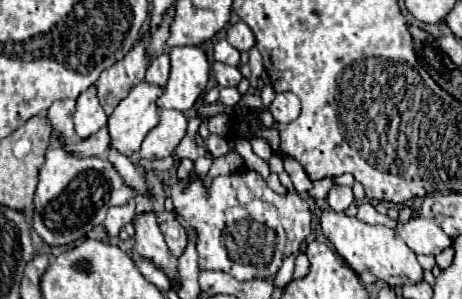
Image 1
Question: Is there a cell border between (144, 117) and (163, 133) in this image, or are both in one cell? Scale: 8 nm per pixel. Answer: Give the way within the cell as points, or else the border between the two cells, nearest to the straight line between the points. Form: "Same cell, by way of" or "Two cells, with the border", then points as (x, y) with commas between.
Two cells, with the border (138, 155), (147, 133), (153, 127), (156, 127), (160, 121), (160, 110)

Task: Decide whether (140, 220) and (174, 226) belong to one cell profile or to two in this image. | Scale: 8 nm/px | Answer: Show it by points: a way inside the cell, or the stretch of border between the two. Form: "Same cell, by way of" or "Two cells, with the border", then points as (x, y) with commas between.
Two cells, with the border (159, 223), (161, 233), (163, 234), (168, 250), (171, 252), (171, 255), (173, 255), (173, 257), (176, 257), (178, 260)

